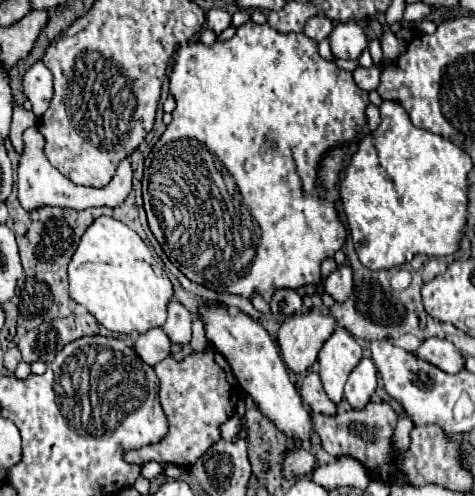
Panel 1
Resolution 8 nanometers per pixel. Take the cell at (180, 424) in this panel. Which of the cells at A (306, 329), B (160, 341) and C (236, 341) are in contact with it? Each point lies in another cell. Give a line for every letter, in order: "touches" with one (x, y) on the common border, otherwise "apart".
A: apart
B: touches (160, 360)
C: touches (228, 365)

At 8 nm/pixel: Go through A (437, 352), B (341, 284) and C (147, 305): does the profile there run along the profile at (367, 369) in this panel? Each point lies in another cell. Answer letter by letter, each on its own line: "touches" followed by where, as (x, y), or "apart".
A: apart
B: apart
C: apart

